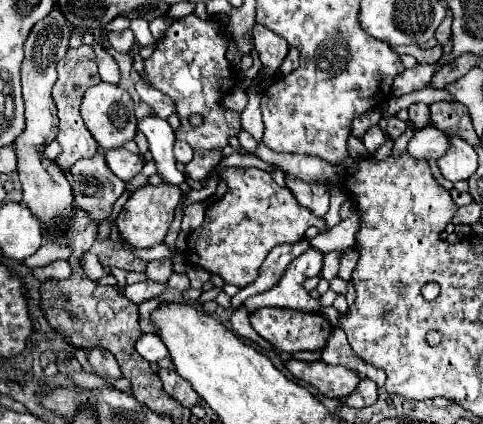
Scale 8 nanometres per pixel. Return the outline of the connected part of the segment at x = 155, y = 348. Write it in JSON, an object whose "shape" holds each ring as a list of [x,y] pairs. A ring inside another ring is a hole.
{"shape":[[[147,333],[147,335],[141,335],[137,341],[135,341],[135,349],[141,357],[145,357],[147,361],[159,361],[163,357],[167,357],[167,347],[165,343],[155,335],[155,333]]]}

